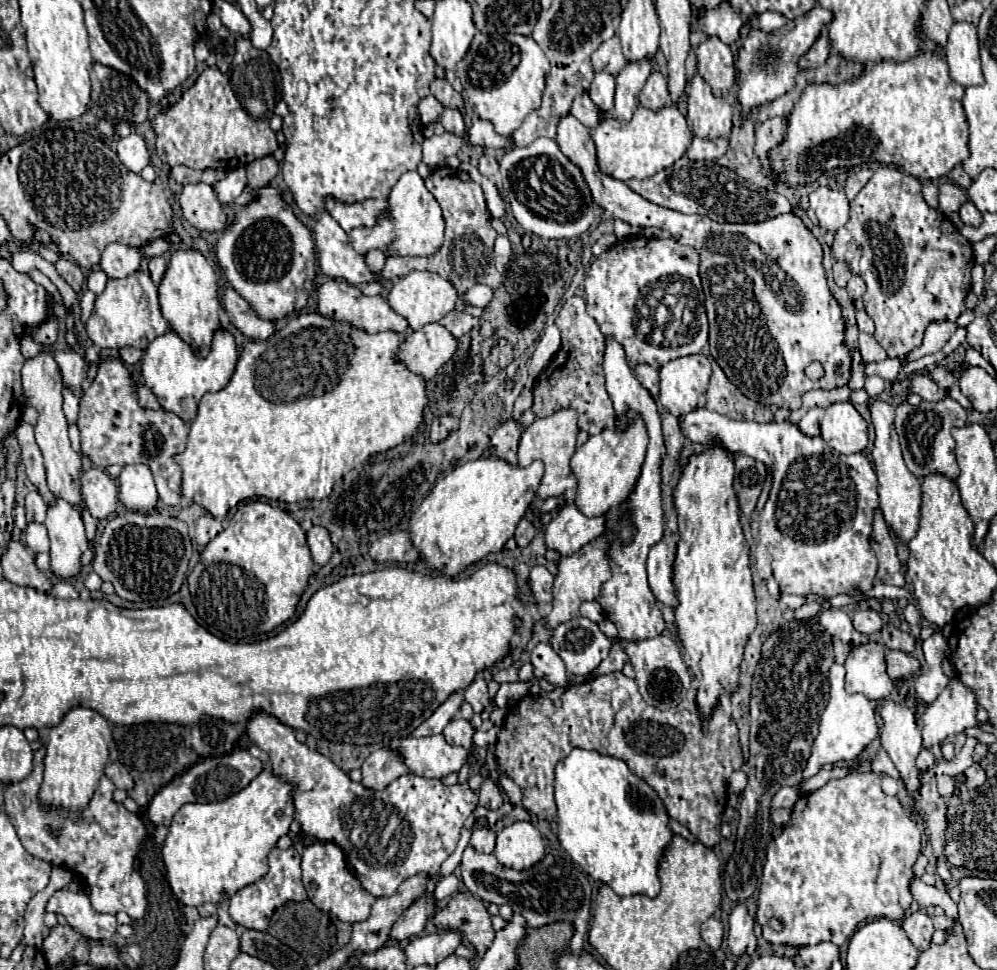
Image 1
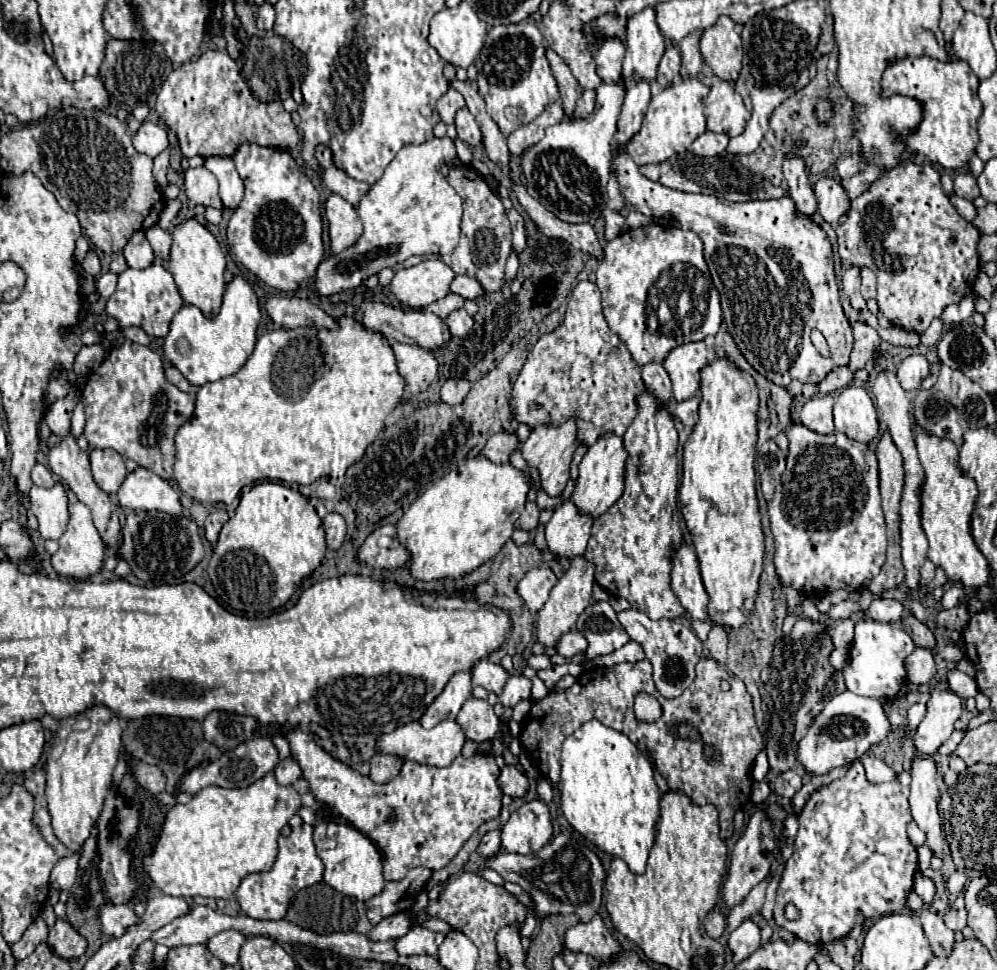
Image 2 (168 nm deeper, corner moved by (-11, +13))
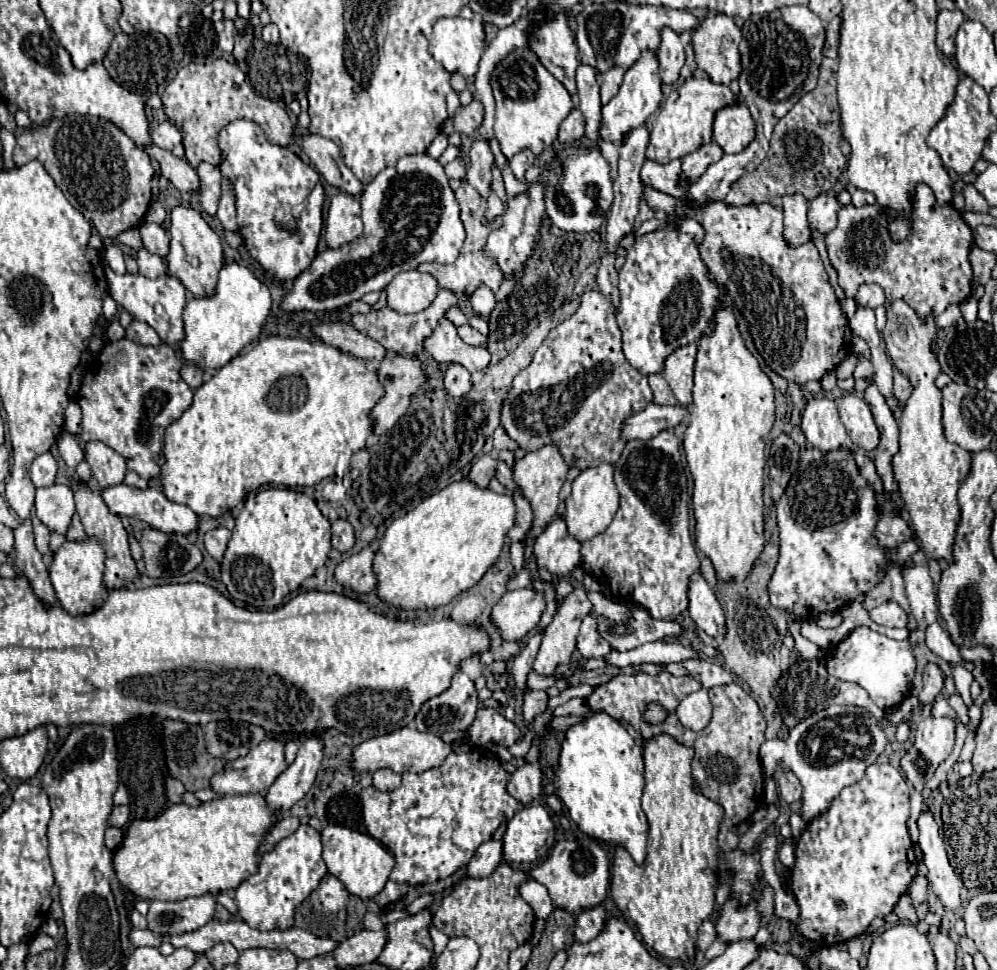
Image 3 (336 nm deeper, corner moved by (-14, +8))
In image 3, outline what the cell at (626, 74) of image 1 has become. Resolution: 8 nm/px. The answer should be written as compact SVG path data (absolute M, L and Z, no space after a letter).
M641 125L641 127L631 129L623 137L623 143L619 145L619 177L613 183L615 201L613 201L613 205L609 209L609 217L607 217L607 251L609 253L615 253L617 241L633 231L633 221L635 221L635 215L639 211L639 201L643 195L643 183L639 179L639 171L641 171L641 165L645 161L647 143L649 143L649 131L647 131L647 125Z

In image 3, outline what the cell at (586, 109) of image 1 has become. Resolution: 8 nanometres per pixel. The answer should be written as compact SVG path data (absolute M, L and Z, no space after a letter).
M573 109L559 127L559 139L567 143L567 139L583 139L585 137L585 123L581 109Z

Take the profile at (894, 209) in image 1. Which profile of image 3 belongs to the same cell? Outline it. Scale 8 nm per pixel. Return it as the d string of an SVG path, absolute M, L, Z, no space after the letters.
M925 183L915 185L911 191L911 217L909 217L909 235L903 241L893 241L889 235L889 223L899 219L901 213L893 209L883 209L879 205L863 205L863 207L841 207L839 223L833 231L825 235L827 251L831 265L839 273L839 285L843 287L847 297L855 297L859 285L877 283L887 295L887 305L895 301L905 301L921 319L941 315L949 305L965 303L971 297L973 289L973 269L969 263L969 251L973 247L973 231L963 221L961 213L955 211L951 203L939 205L931 187Z

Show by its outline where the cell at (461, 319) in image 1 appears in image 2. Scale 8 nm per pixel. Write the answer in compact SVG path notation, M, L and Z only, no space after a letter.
M454 310L448 318L446 318L446 324L448 324L448 328L450 328L450 332L452 332L452 336L466 336L470 330L472 330L472 324L474 324L474 320L466 314L466 310Z

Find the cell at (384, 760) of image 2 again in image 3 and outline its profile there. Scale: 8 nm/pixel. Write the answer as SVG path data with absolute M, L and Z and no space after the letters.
M379 769L373 773L373 785L379 791L393 791L395 787L399 787L399 783L401 783L401 775L391 769Z

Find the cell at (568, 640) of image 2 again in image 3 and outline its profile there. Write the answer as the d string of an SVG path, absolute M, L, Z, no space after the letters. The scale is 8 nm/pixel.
M587 615L581 623L581 631L577 637L577 651L581 653L583 659L603 657L611 651L611 647L607 647L607 643L603 643L603 639L599 639L595 627L597 627L597 619L591 615Z

